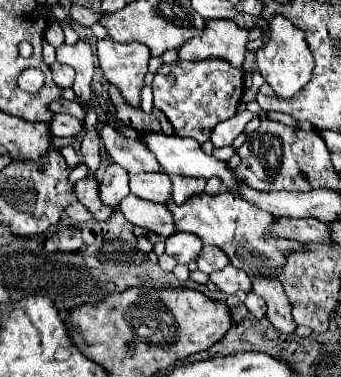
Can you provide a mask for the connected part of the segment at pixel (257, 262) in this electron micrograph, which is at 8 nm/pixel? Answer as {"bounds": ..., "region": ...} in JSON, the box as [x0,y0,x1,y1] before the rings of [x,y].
{"bounds":[166,192,302,278],"region":[[[222,192],[216,196],[198,194],[198,198],[186,200],[186,204],[166,204],[170,212],[174,214],[176,228],[182,232],[196,234],[204,244],[218,246],[226,252],[230,258],[230,264],[244,270],[248,276],[272,276],[278,278],[278,270],[282,270],[286,262],[286,254],[292,254],[296,250],[302,250],[300,242],[286,240],[282,242],[274,232],[272,224],[276,218],[272,214],[266,214],[264,210],[258,210],[254,204],[240,198],[240,194],[234,192]]]}

